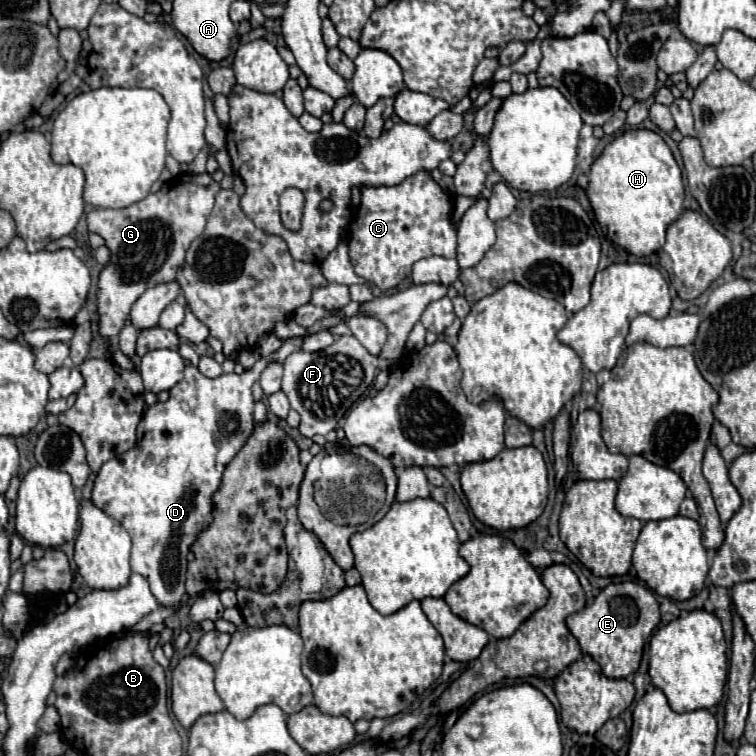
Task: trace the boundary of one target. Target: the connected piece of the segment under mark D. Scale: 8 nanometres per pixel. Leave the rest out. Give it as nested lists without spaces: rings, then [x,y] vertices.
[[[301,337],[289,339],[273,355],[259,359],[251,371],[245,371],[241,375],[223,373],[215,379],[201,375],[199,369],[189,363],[185,367],[185,377],[169,391],[169,401],[155,403],[143,415],[137,427],[137,445],[129,449],[125,455],[107,461],[99,469],[91,501],[95,507],[99,507],[109,517],[117,519],[129,531],[133,539],[131,569],[149,581],[151,593],[155,595],[161,607],[175,607],[181,603],[185,595],[187,553],[193,543],[193,535],[197,535],[197,527],[201,527],[201,523],[209,523],[209,511],[213,509],[213,505],[209,503],[209,495],[217,491],[217,483],[221,481],[221,471],[225,469],[225,463],[233,459],[233,455],[241,449],[241,443],[245,443],[245,439],[251,435],[255,427],[253,423],[255,399],[251,395],[251,385],[259,379],[269,359],[285,361],[287,355],[299,349],[301,349]]]

